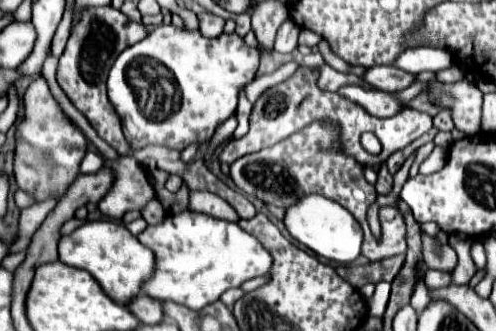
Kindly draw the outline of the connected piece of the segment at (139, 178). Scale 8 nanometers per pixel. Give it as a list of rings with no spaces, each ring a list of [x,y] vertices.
[[[121,156],[117,162],[107,160],[107,166],[115,170],[115,186],[111,188],[111,194],[99,202],[99,210],[103,214],[121,220],[125,212],[141,210],[143,202],[155,196],[149,174],[135,158]]]

